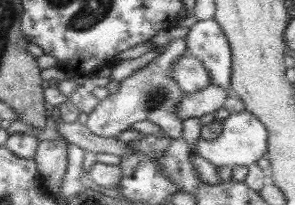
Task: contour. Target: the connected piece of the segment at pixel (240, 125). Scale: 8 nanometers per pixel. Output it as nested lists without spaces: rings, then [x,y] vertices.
[[[244,110],[230,113],[221,120],[219,135],[214,140],[203,140],[199,137],[196,141],[194,153],[209,161],[215,167],[235,167],[235,165],[251,165],[259,158],[264,157],[266,152],[267,130],[263,124],[251,112]]]

